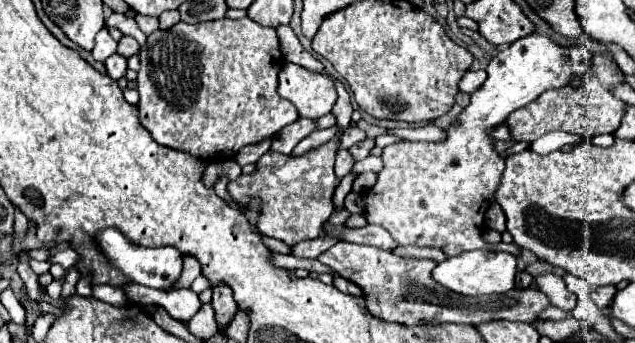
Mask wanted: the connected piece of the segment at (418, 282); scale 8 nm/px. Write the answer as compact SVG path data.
M337 242L335 246L331 246L329 250L325 250L319 258L321 264L329 266L333 272L337 272L341 278L357 284L363 290L363 298L367 302L367 310L371 316L383 320L383 322L395 322L401 326L419 326L419 324L471 324L471 326L479 326L483 322L491 322L491 320L509 320L509 322L531 322L543 308L551 306L547 296L541 290L509 290L505 294L491 294L487 298L467 298L461 294L455 294L443 286L439 286L433 278L431 272L437 266L437 262L433 260L423 260L423 258L401 258L395 256L393 252L375 248L375 246L359 246L359 244L351 244L351 242Z

